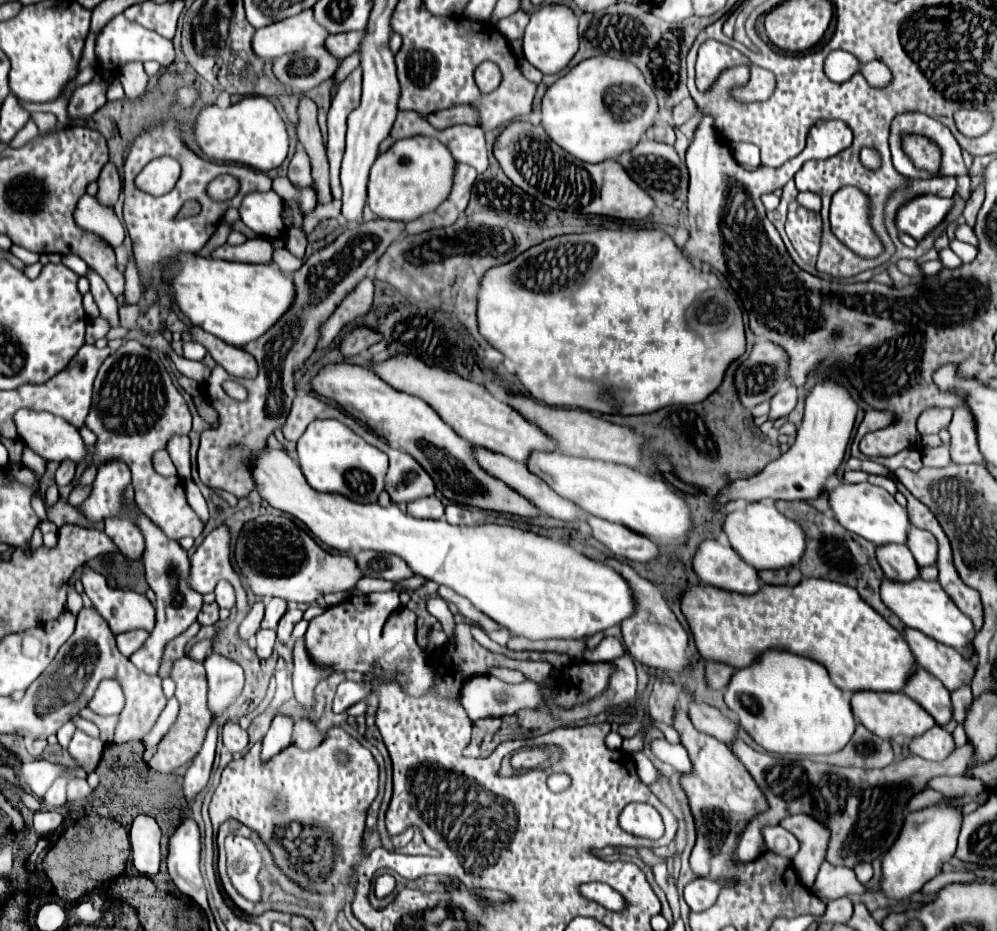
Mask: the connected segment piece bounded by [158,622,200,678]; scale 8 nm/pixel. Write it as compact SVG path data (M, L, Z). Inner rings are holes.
M194 622L186 632L182 632L182 636L174 638L174 640L171 640L166 645L164 660L162 660L162 666L160 666L160 672L158 672L158 676L160 676L160 678L166 678L166 676L168 676L168 672L170 672L172 662L174 662L174 660L178 660L180 656L184 656L184 648L186 648L188 640L190 640L190 638L194 638L198 630L200 630L200 624L198 624L198 622Z

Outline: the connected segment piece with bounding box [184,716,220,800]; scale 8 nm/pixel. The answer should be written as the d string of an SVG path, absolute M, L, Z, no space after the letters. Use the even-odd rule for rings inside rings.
M216 716L212 720L200 752L196 754L196 758L192 760L192 764L188 766L188 770L184 774L184 794L186 794L188 800L194 798L206 786L206 782L210 778L210 770L212 770L212 762L214 762L214 748L216 748L218 718L220 716Z

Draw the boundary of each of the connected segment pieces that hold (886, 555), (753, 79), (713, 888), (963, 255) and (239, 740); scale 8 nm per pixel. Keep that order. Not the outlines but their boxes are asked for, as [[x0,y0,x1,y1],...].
[[876,544,920,582],[730,66,776,102],[684,878,726,912],[950,240,978,264],[222,722,248,754]]

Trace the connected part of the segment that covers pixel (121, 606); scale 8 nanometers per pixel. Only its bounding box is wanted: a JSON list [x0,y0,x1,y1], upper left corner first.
[82,566,154,634]

